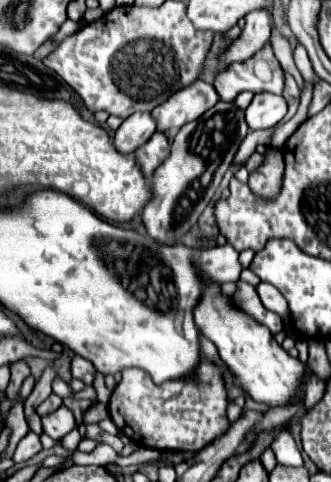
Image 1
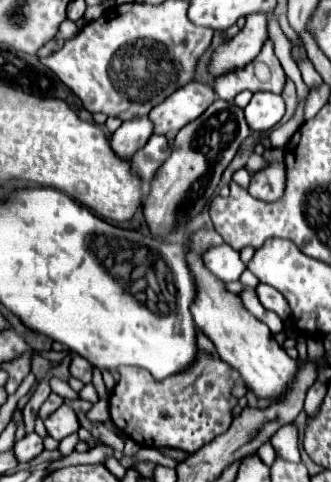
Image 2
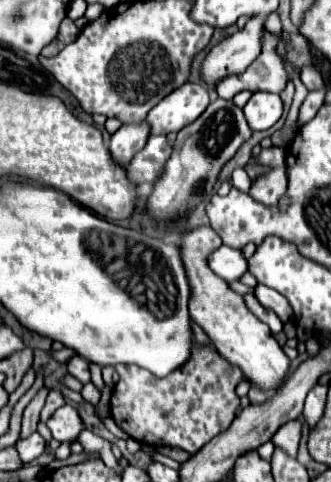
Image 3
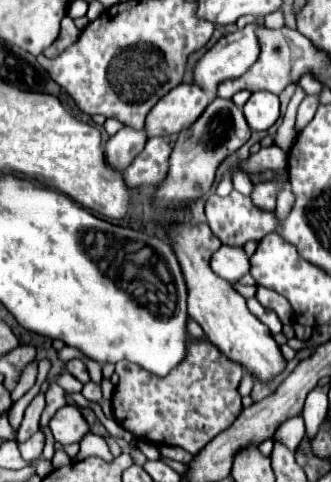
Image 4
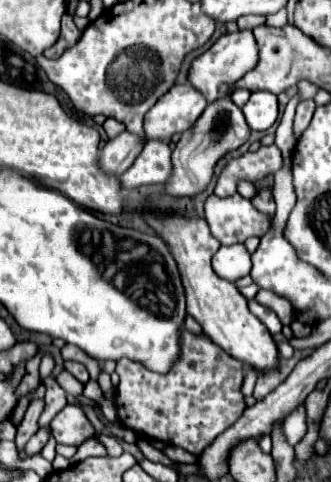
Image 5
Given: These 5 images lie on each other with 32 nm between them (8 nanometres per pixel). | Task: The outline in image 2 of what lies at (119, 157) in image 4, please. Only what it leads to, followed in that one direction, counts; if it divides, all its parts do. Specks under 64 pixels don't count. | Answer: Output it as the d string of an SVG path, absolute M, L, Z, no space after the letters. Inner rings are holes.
M148 116L142 118L134 118L130 122L124 122L110 138L112 150L124 158L130 160L152 136L152 122L148 120Z

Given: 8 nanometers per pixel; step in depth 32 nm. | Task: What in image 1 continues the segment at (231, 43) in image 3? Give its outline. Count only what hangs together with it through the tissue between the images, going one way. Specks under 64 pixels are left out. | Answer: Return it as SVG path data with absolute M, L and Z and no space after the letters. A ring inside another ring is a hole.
M268 10L250 12L238 40L234 40L224 52L220 52L218 66L230 66L234 62L244 62L252 58L270 40L270 24L272 18Z

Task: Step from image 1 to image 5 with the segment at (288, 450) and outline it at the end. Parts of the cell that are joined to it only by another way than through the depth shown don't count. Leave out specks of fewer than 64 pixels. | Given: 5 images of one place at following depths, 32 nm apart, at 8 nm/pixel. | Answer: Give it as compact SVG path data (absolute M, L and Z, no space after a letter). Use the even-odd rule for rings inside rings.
M302 404L300 408L296 408L296 412L292 412L292 416L286 416L286 420L284 420L284 434L286 434L288 442L294 446L294 444L298 444L304 438L306 430L308 430L306 408Z

